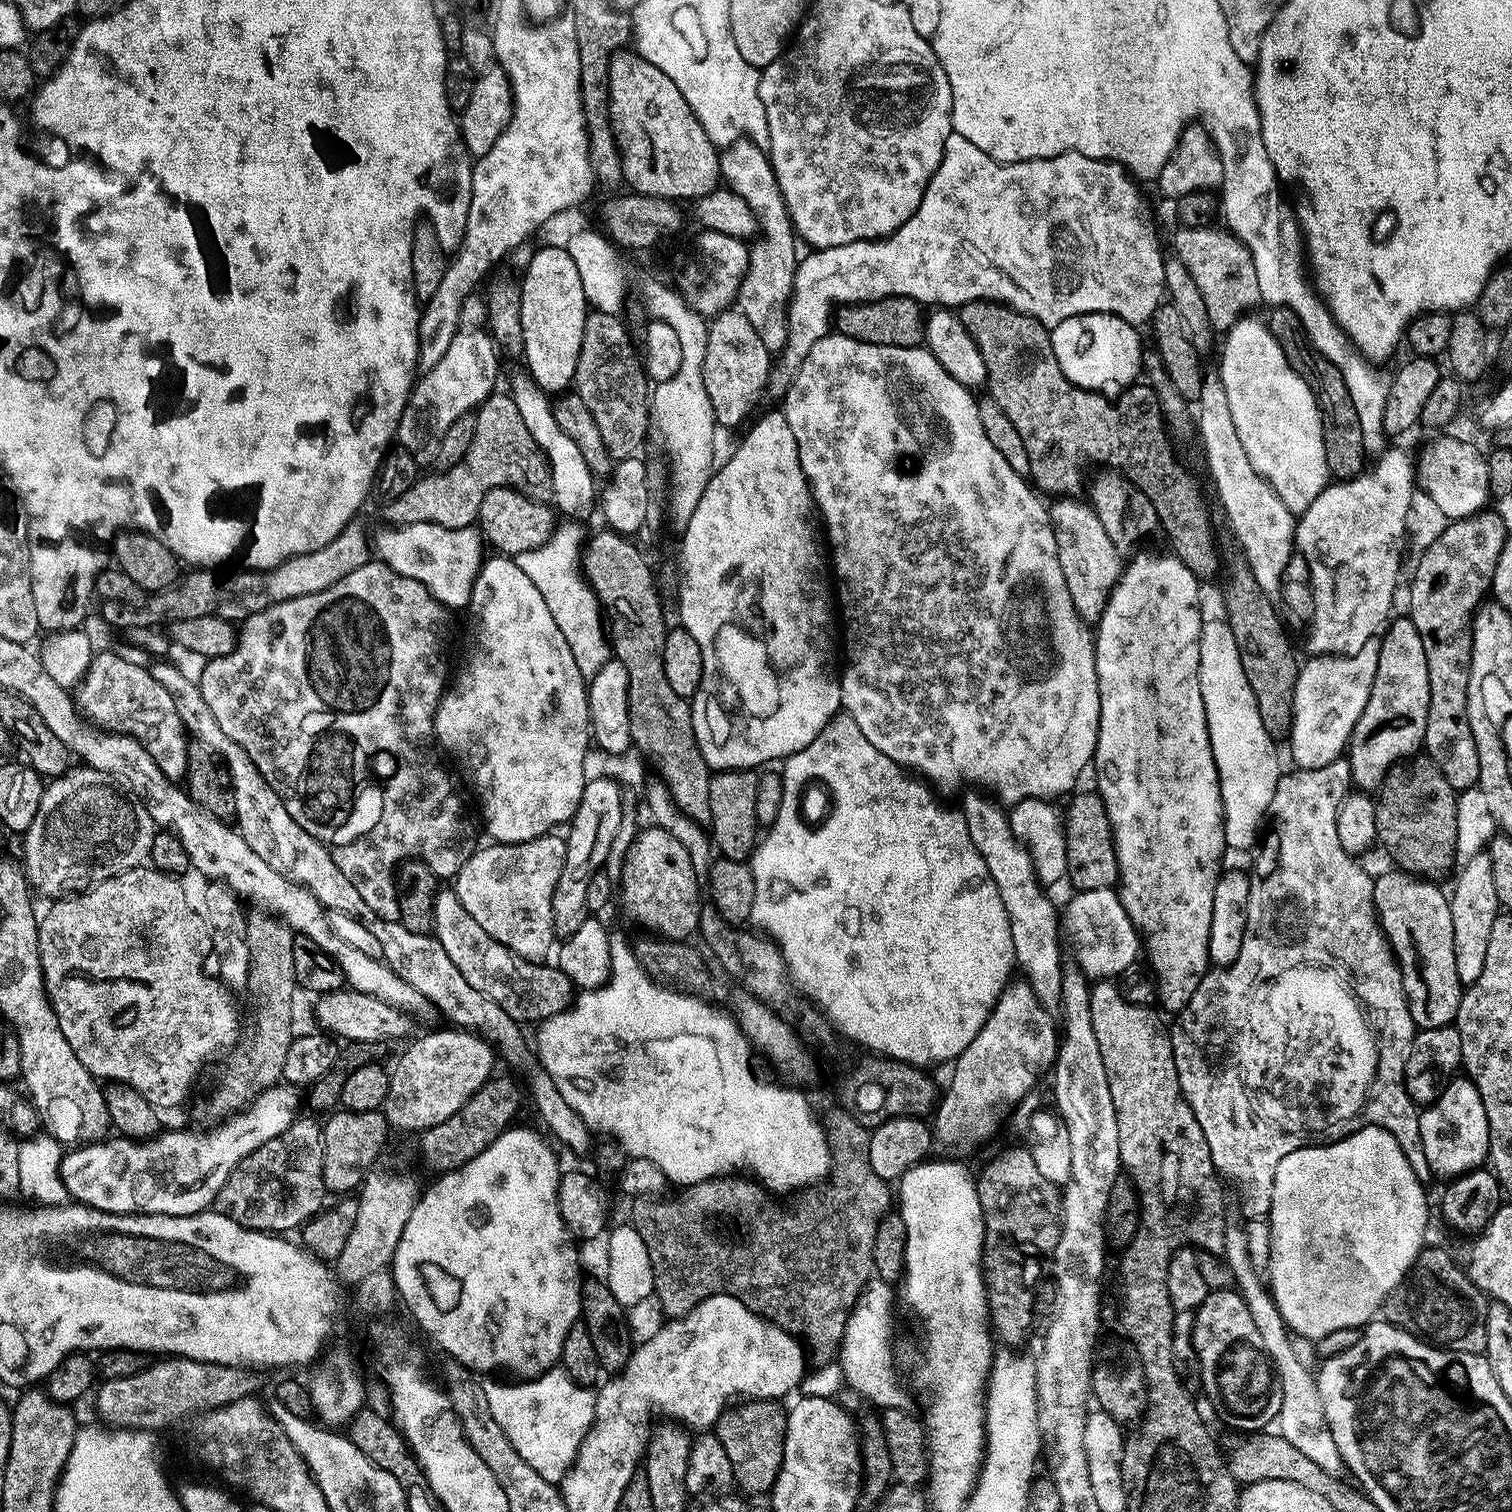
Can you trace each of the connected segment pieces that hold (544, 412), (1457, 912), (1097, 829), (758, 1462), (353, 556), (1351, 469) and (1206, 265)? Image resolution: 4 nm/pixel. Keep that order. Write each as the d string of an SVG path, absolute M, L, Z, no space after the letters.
M522 372L513 378L510 394L518 406L519 414L526 423L530 436L538 442L538 446L548 459L552 478L550 490L554 492L556 498L555 507L572 520L583 520L582 518L588 517L593 510L596 510L598 502L598 486L596 488L594 484L596 477L589 469L589 464L583 458L581 450L578 449L578 444L558 426L547 393L543 388L538 387L531 373Z
M1480 850L1464 864L1460 877L1456 880L1456 889L1450 892L1452 921L1454 922L1454 958L1458 966L1458 978L1461 985L1473 984L1482 974L1486 962L1486 946L1490 946L1490 930L1497 916L1501 915L1502 905L1494 886L1492 859L1487 851Z
M1095 790L1079 792L1071 797L1073 800L1069 802L1068 809L1064 808L1062 812L1068 859L1067 879L1072 880L1073 889L1076 890L1111 888L1120 878L1116 846L1112 843L1112 827L1100 793Z
M752 1398L745 1408L737 1412L725 1410L714 1425L714 1435L726 1446L726 1458L730 1458L735 1483L740 1483L748 1492L771 1493L782 1466L784 1439L788 1425L788 1412L780 1409L775 1399Z
M357 523L343 528L334 538L334 542L326 542L322 550L307 552L301 556L292 556L273 568L259 570L239 570L227 576L224 570L192 570L175 586L169 586L163 592L155 593L148 608L165 622L198 618L199 616L217 616L223 620L243 622L254 614L270 606L324 590L326 586L334 586L334 582L342 582L346 574L354 574L358 566L369 563L370 536L367 536Z
M1279 306L1273 307L1271 310L1273 312L1266 316L1268 329L1276 335L1276 340L1282 346L1282 350L1286 354L1286 358L1293 370L1311 386L1312 393L1316 396L1316 404L1320 407L1320 416L1324 420L1324 445L1326 446L1328 471L1337 481L1353 480L1355 476L1359 476L1365 471L1364 459L1366 459L1366 453L1364 439L1362 438L1362 422L1358 422L1358 410L1354 410L1354 402L1350 402L1350 394L1346 390L1346 382L1340 377L1340 371L1326 357L1310 347L1307 339L1302 335L1304 327L1298 318L1298 314L1294 314L1294 310Z
M1205 226L1202 228L1177 227L1176 237L1172 240L1171 251L1190 270L1202 299L1206 301L1206 314L1210 314L1210 322L1217 333L1227 333L1228 329L1238 322L1240 317L1251 313L1252 308L1262 293L1258 286L1256 267L1252 261L1252 251L1244 241L1223 227Z

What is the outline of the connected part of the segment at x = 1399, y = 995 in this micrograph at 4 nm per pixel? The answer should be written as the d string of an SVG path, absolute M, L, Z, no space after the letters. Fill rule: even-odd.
M1344 758L1321 768L1301 768L1292 770L1289 776L1288 773L1281 775L1266 817L1268 841L1265 842L1264 849L1260 853L1258 851L1255 853L1254 863L1250 869L1248 917L1238 956L1234 958L1232 964L1213 967L1204 975L1198 990L1194 990L1194 998L1190 998L1192 1008L1190 1010L1183 1008L1175 1017L1176 1025L1171 1025L1170 1028L1174 1062L1180 1075L1182 1100L1191 1112L1199 1135L1203 1137L1208 1132L1206 1130L1208 1126L1204 1122L1206 1118L1210 1120L1210 1110L1212 1112L1224 1110L1226 1128L1222 1122L1220 1128L1210 1126L1212 1130L1228 1130L1230 1124L1230 1132L1236 1132L1236 1140L1252 1140L1252 1154L1268 1154L1276 1158L1277 1162L1282 1162L1286 1154L1299 1148L1325 1143L1324 1132L1332 1132L1332 1128L1336 1128L1336 1124L1340 1124L1344 1116L1352 1116L1352 1112L1356 1112L1356 1104L1360 1104L1360 1096L1364 1096L1364 1084L1368 1084L1368 1076L1374 1076L1372 1050L1374 1050L1374 1062L1382 1052L1380 1048L1405 1048L1409 1051L1412 1038L1418 1031L1416 1025L1412 1023L1412 1015L1408 1009L1400 966L1396 963L1392 945L1384 935L1381 922L1376 917L1376 907L1372 901L1373 877L1365 874L1357 857L1351 856L1342 846L1342 841L1338 839L1338 810L1341 802L1348 795L1351 784L1352 768Z

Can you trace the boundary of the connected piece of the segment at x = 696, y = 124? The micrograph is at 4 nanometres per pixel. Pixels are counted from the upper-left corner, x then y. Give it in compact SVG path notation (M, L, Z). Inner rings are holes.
M636 50L615 52L608 63L608 118L616 137L618 155L622 161L622 176L633 184L642 196L662 196L673 202L682 202L686 196L699 198L712 192L721 183L720 152L706 134L702 122L690 110L682 90L641 56Z

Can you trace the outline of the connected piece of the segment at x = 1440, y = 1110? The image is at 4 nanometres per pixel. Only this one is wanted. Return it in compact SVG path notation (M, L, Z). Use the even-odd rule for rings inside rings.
M1455 1080L1420 1112L1422 1150L1436 1178L1464 1176L1467 1172L1475 1172L1488 1160L1488 1123L1482 1098L1471 1080Z

